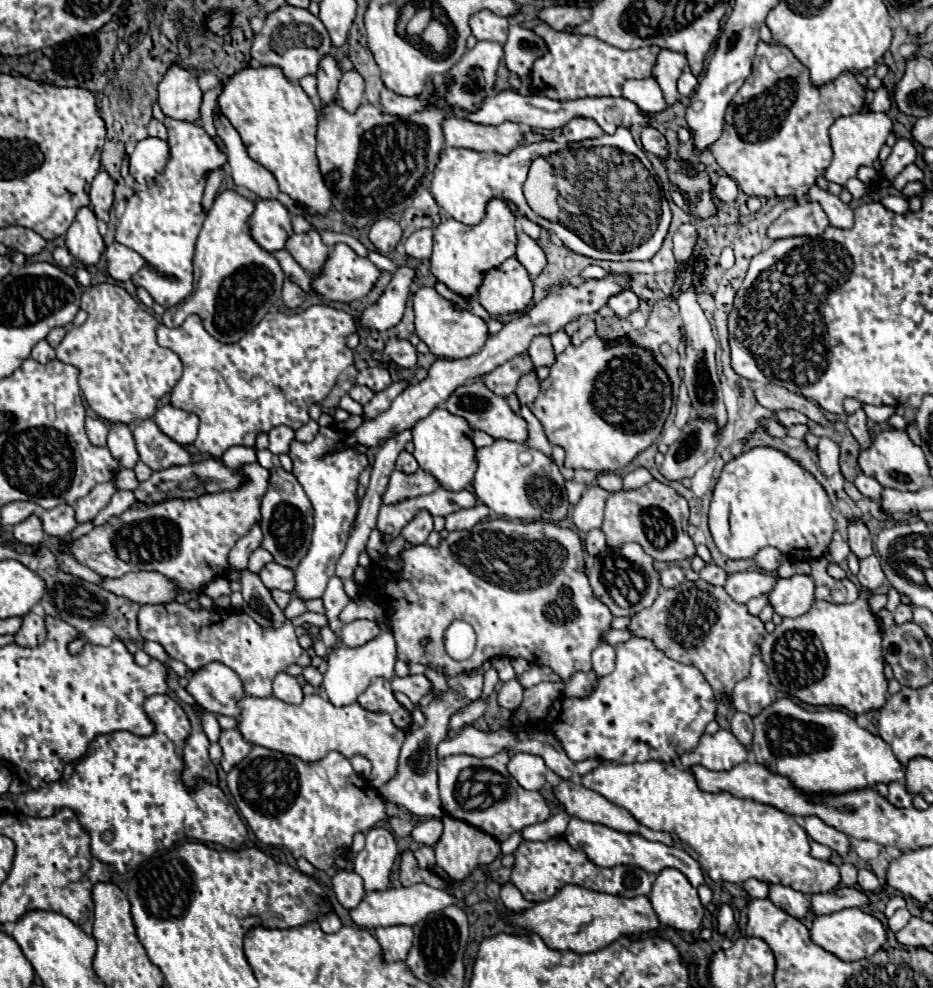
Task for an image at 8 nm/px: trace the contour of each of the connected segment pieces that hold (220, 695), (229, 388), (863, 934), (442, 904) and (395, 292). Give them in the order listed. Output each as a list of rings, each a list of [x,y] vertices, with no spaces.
[[[210,662],[196,670],[186,690],[204,710],[212,714],[226,714],[232,718],[238,718],[240,714],[240,708],[236,706],[240,696],[244,696],[240,678],[220,662]]]
[[[314,304],[296,314],[268,312],[252,330],[248,330],[238,342],[224,344],[212,338],[198,316],[188,316],[180,328],[158,326],[158,344],[176,352],[182,360],[184,374],[172,388],[172,406],[194,412],[200,418],[200,430],[196,438],[196,448],[222,458],[224,450],[230,446],[250,446],[254,448],[260,432],[270,432],[274,426],[284,424],[298,430],[310,420],[310,404],[320,404],[336,384],[338,374],[354,364],[352,350],[346,346],[346,338],[354,332],[352,316],[340,312],[328,304]]]
[[[844,908],[828,916],[814,916],[810,926],[810,938],[840,960],[862,960],[882,948],[882,944],[886,942],[886,930],[880,920],[862,912],[860,908]]]
[[[414,884],[408,888],[402,886],[402,888],[388,888],[386,892],[370,892],[362,898],[362,902],[356,908],[348,910],[348,916],[356,926],[368,928],[368,930],[378,926],[396,926],[396,924],[414,926],[420,920],[424,920],[428,914],[440,912],[452,904],[454,904],[454,896],[450,892],[430,888],[428,884]]]
[[[400,266],[394,274],[392,280],[386,288],[386,292],[378,298],[378,302],[370,304],[364,314],[362,314],[362,324],[372,326],[378,330],[392,328],[400,324],[404,310],[406,310],[406,300],[412,292],[416,272],[408,266]]]

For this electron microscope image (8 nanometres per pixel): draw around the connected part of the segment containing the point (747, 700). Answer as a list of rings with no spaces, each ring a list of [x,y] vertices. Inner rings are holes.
[[[754,654],[752,668],[748,678],[738,682],[732,692],[732,706],[740,712],[750,714],[752,718],[758,716],[768,704],[772,704],[770,698],[770,682],[768,672],[764,668],[764,662],[760,660],[760,654]]]

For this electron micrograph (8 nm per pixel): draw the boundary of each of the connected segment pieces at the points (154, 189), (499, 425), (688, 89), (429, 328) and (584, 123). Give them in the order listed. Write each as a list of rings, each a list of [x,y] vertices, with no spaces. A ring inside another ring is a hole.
[[[166,118],[164,126],[168,128],[168,146],[170,160],[166,170],[156,178],[156,182],[136,192],[126,202],[126,210],[116,228],[116,242],[136,250],[148,264],[156,266],[142,268],[132,276],[132,284],[136,288],[144,288],[156,304],[164,308],[172,308],[186,300],[192,292],[194,276],[192,276],[192,254],[196,236],[206,218],[206,210],[202,208],[204,194],[204,168],[216,168],[218,162],[226,162],[226,154],[222,154],[212,138],[204,132],[200,124],[184,124],[180,120]],[[164,274],[172,274],[176,280],[164,280]]]
[[[478,380],[456,388],[450,394],[450,398],[444,402],[444,408],[450,414],[462,416],[470,424],[472,430],[482,430],[488,436],[492,436],[494,440],[504,438],[504,440],[512,440],[512,442],[526,442],[526,436],[528,436],[526,422],[518,414],[514,414],[510,410],[510,406],[508,406],[508,402],[504,398],[496,396],[494,392],[488,392],[488,388],[484,388],[484,384],[480,384]]]
[[[690,70],[682,72],[682,76],[678,78],[678,92],[682,96],[690,96],[696,90],[696,86],[698,86],[698,78]]]
[[[418,288],[412,294],[414,302],[414,324],[416,324],[416,334],[418,338],[430,348],[430,352],[438,358],[468,358],[484,346],[488,338],[486,322],[466,308],[460,308],[458,304],[444,300],[434,288]]]
[[[576,116],[562,128],[562,134],[570,142],[580,142],[580,140],[586,140],[586,138],[598,138],[598,136],[604,134],[604,130],[596,124],[596,120],[584,118],[584,116]]]

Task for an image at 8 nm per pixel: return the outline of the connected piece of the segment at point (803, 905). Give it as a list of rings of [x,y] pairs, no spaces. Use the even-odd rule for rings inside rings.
[[[770,884],[770,894],[768,900],[782,908],[784,912],[788,912],[794,918],[808,918],[810,916],[810,904],[808,898],[796,890],[792,890],[790,886],[782,886],[782,884]]]

